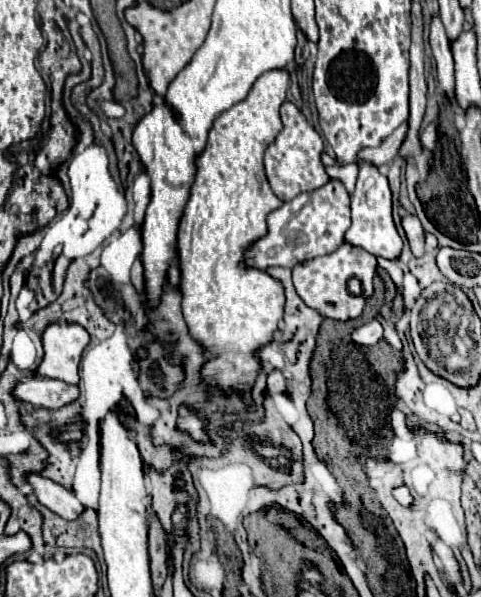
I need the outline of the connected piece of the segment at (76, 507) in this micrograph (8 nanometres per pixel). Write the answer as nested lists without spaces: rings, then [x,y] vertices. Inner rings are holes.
[[[29,475],[29,483],[35,487],[35,497],[39,499],[39,503],[47,509],[53,509],[53,513],[63,519],[77,519],[85,511],[73,491],[53,483],[51,479],[45,479],[41,475]]]

